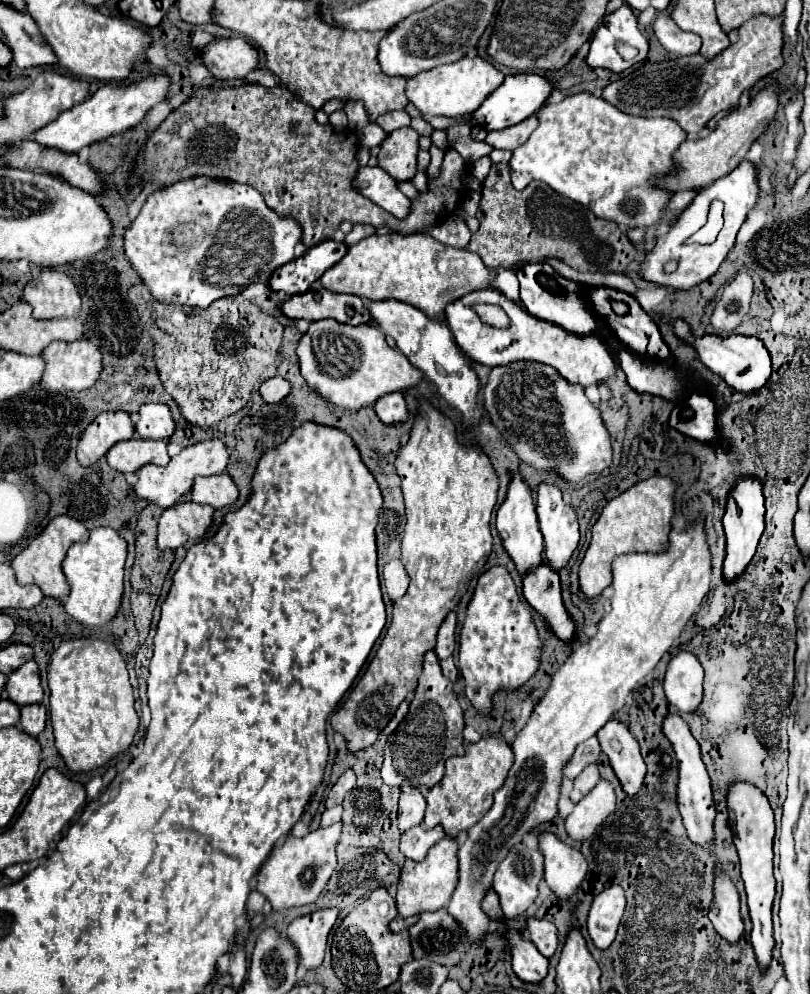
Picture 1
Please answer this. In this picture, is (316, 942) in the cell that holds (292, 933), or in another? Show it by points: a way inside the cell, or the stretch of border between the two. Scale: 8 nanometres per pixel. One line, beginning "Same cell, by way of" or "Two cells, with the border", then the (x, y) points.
Same cell, by way of (315, 943)

